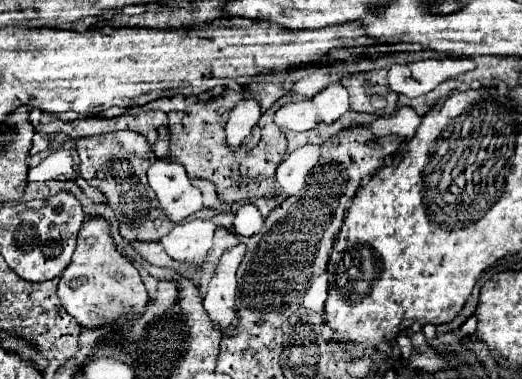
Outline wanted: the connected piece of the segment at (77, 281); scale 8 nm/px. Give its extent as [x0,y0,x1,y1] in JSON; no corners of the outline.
[57,216,149,328]

